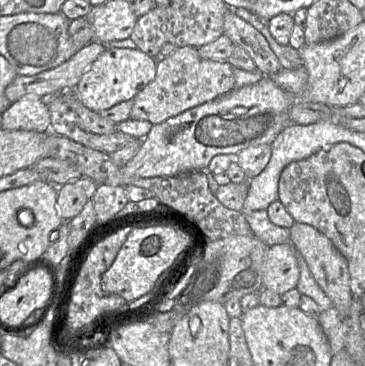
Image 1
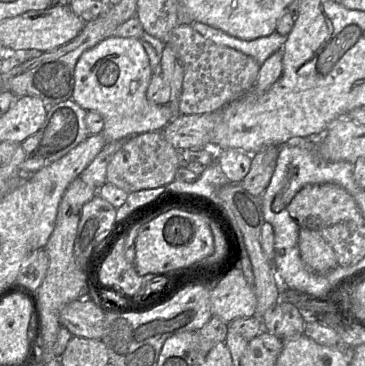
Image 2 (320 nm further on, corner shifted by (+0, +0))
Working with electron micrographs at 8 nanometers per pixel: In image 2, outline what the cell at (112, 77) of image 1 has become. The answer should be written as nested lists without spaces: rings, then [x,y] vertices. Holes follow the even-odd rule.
[[[109,37],[84,52],[75,67],[74,89],[71,99],[86,111],[94,111],[102,116],[104,128],[101,134],[107,144],[145,132],[162,131],[174,118],[174,111],[168,105],[154,104],[146,97],[153,73],[141,40]]]

